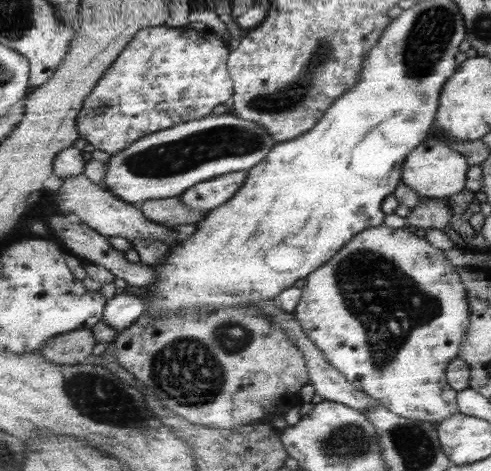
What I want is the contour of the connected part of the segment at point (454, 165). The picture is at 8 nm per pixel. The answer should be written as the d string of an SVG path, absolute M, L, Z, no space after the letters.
M436 135L427 138L407 157L402 183L413 188L421 197L447 199L466 190L470 170L467 157L443 142L447 141Z

